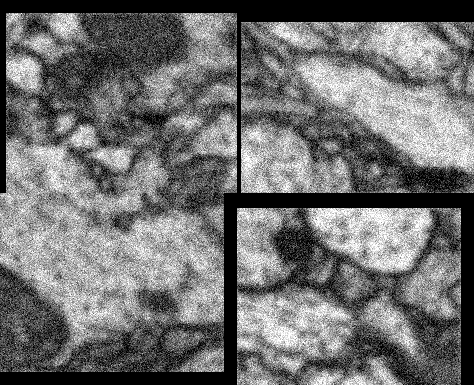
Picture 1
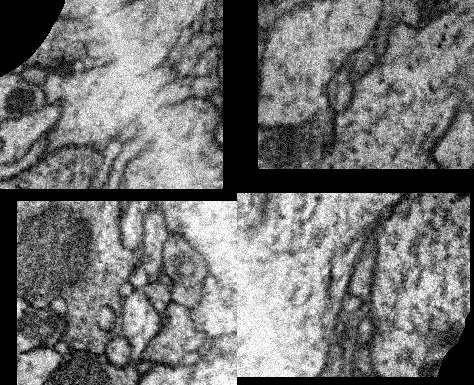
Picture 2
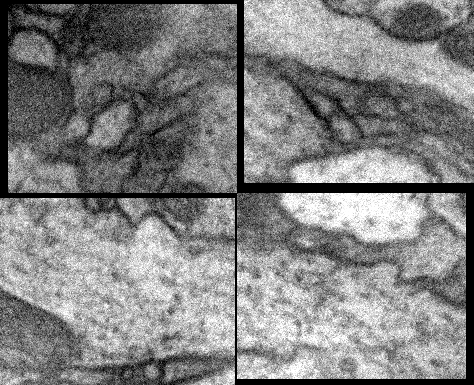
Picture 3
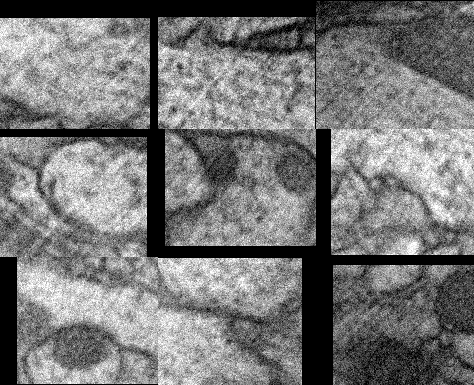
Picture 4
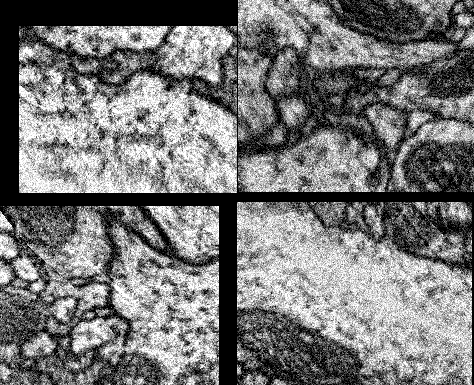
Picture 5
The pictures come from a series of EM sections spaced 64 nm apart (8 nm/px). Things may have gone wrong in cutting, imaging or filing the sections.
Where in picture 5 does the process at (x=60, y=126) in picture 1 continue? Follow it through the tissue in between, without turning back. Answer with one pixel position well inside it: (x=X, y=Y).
(x=41, y=346)

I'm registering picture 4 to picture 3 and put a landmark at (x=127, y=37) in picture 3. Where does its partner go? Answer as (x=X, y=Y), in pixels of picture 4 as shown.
(x=372, y=347)

